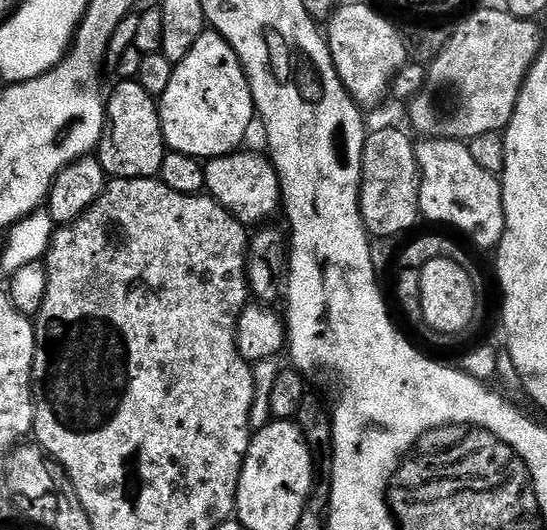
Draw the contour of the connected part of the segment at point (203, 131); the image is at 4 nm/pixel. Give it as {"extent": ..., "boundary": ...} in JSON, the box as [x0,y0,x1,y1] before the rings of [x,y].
{"extent":[159,30,255,162],"boundary":[[[207,30],[201,35],[187,58],[183,58],[180,64],[174,67],[170,85],[159,97],[159,107],[166,145],[174,153],[200,158],[205,162],[212,160],[214,156],[236,153],[244,145],[241,143],[244,142],[253,120],[255,121],[253,91],[249,88],[245,68],[239,62],[233,47],[212,30]]]}

